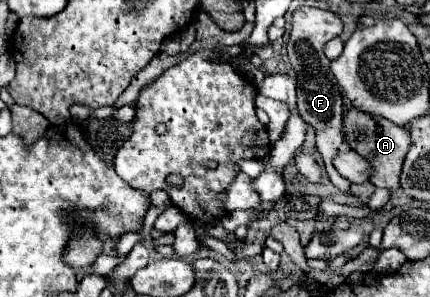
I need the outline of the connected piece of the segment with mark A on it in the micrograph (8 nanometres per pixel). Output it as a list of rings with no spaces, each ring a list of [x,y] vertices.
[[[352,105],[344,113],[342,133],[344,133],[344,143],[348,143],[352,151],[362,153],[362,157],[372,165],[370,183],[374,187],[386,187],[386,189],[396,191],[400,187],[400,183],[398,183],[400,169],[402,169],[404,157],[406,157],[406,153],[410,149],[410,131],[406,127],[402,127],[402,125],[388,123],[388,119],[384,119],[384,117],[366,115],[362,109],[356,109]]]

